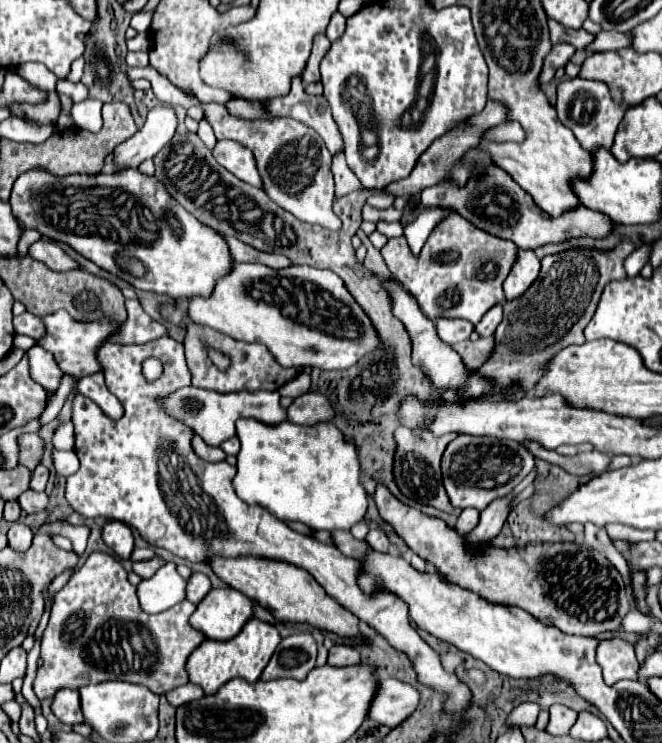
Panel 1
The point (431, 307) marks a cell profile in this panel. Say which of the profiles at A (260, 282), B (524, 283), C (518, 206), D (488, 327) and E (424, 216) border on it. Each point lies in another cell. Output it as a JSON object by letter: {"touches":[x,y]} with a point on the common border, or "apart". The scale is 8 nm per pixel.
{"A":"apart","B":{"touches":[508,275]},"C":{"touches":[486,230]},"D":{"touches":[486,312]},"E":{"touches":[427,240]}}

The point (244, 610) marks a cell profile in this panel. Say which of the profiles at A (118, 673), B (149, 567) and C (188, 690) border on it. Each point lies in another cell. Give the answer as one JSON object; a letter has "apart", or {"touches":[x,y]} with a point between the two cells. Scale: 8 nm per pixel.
{"A":{"touches":[192,625]},"B":"apart","C":"apart"}

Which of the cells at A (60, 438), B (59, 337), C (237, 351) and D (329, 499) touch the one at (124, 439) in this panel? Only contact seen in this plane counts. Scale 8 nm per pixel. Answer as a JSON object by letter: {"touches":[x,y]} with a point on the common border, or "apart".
{"A":{"touches":[74,433]},"B":{"touches":[97,358]},"C":{"touches":[186,363]},"D":{"touches":[251,504]}}

